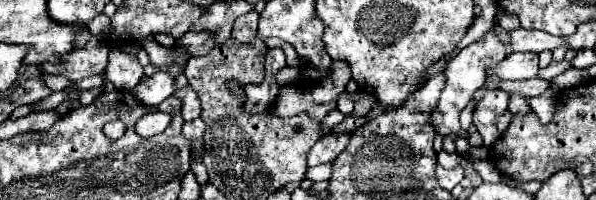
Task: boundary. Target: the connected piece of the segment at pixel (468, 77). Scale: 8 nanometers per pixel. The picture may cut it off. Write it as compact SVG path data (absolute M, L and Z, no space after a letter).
M491 28L481 40L469 44L465 50L461 50L455 58L451 58L447 62L445 72L443 72L445 74L445 88L441 92L441 98L439 98L437 106L431 110L431 124L433 124L433 128L435 128L437 134L447 136L451 132L459 132L461 130L461 126L459 126L459 114L461 114L461 110L473 100L475 90L483 88L487 84L487 78L489 78L487 70L493 68L495 64L499 64L501 60L505 60L505 56L507 56L505 54L505 46L495 36L495 32Z

